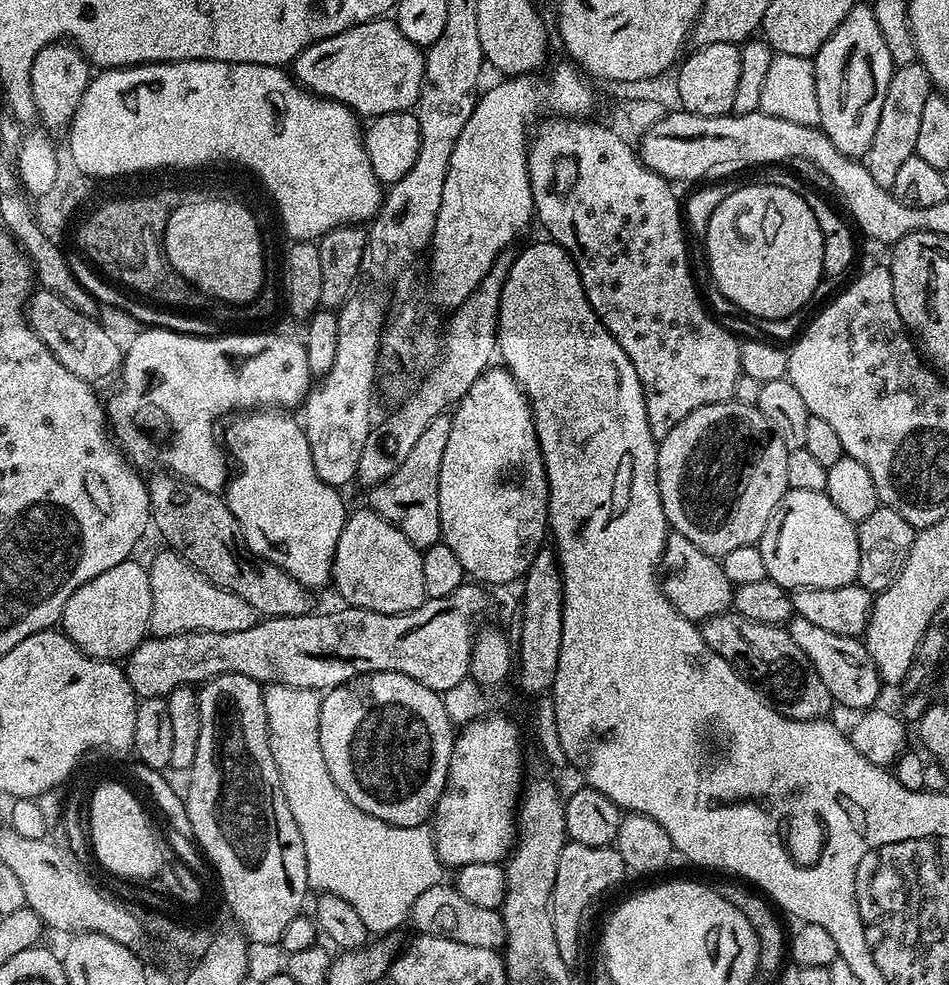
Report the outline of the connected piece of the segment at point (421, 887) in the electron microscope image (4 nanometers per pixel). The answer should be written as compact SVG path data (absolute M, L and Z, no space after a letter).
M270 684L264 688L270 750L274 754L274 766L278 766L278 778L282 782L290 814L294 814L294 822L298 822L298 830L302 834L308 887L317 893L337 896L350 902L350 906L358 910L358 918L362 918L369 933L392 934L403 920L405 923L409 919L418 894L441 883L442 865L436 853L436 840L432 837L431 827L419 824L403 828L397 824L388 824L385 820L358 810L358 806L354 806L354 802L350 802L350 798L346 798L346 794L338 790L338 786L330 778L330 770L326 770L326 758L322 758L321 699L321 693L315 688L285 684Z

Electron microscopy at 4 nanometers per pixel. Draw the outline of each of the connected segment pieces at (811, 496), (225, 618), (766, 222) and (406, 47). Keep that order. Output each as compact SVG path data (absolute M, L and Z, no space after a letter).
M789 488L758 547L766 562L768 579L789 590L844 587L853 583L858 574L856 524L834 506L827 492Z
M163 550L147 565L152 591L150 606L150 622L148 631L152 636L171 636L172 596L176 596L176 616L185 629L194 632L233 632L234 630L250 630L250 626L258 623L258 613L250 602L238 598L238 594L228 592L224 588L207 580L190 561L171 550Z
M765 182L765 184L748 184L745 188L733 187L732 192L710 214L710 226L702 238L702 247L708 258L707 271L712 272L712 280L716 288L732 304L737 304L744 312L749 312L749 317L760 317L761 319L781 319L784 316L794 315L801 311L804 303L811 298L819 286L820 280L825 279L824 267L822 266L822 230L818 226L818 218L814 218L814 210L808 205L803 195L795 187L783 188L781 184Z
M391 19L368 20L353 28L342 30L322 42L314 42L302 50L294 61L294 76L308 91L336 100L352 109L357 117L375 118L391 112L407 112L420 102L422 78L424 77L425 53L421 45L410 42L406 34Z

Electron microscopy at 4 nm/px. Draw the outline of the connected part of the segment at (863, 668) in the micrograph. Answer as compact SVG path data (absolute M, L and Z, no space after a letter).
M793 615L788 621L786 631L790 638L794 638L794 642L798 642L802 654L810 658L810 662L818 670L818 678L822 678L826 690L839 707L841 704L844 708L867 710L879 701L876 699L880 696L882 681L863 639L822 630L821 627L814 626L809 619L798 615Z

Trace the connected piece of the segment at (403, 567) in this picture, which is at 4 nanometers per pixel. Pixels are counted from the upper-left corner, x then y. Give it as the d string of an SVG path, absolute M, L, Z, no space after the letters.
M364 506L349 515L334 550L331 583L345 605L382 614L409 612L425 602L422 552L386 518Z

